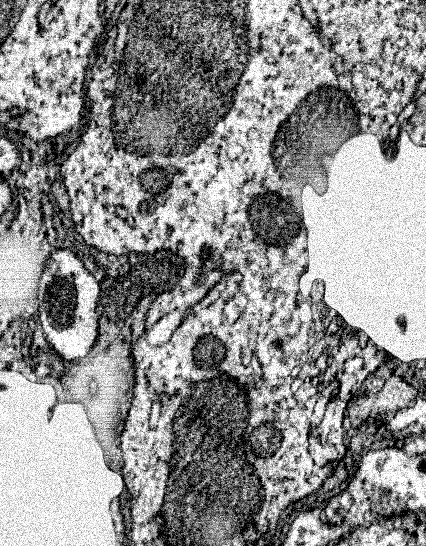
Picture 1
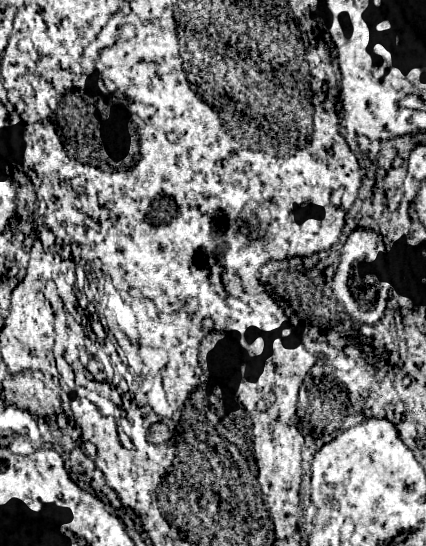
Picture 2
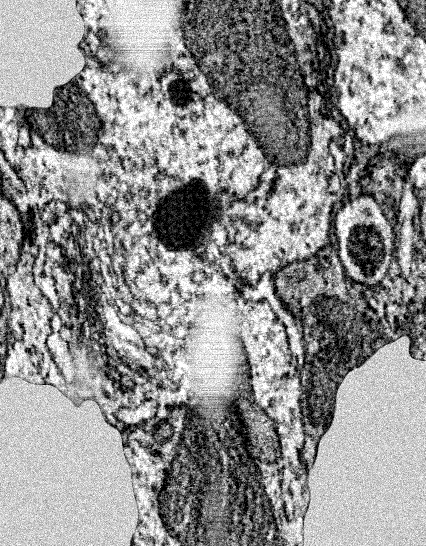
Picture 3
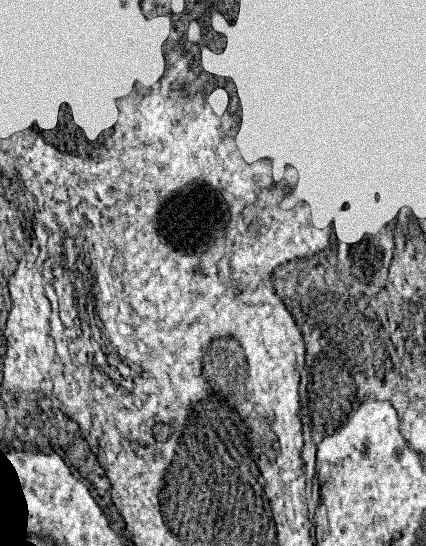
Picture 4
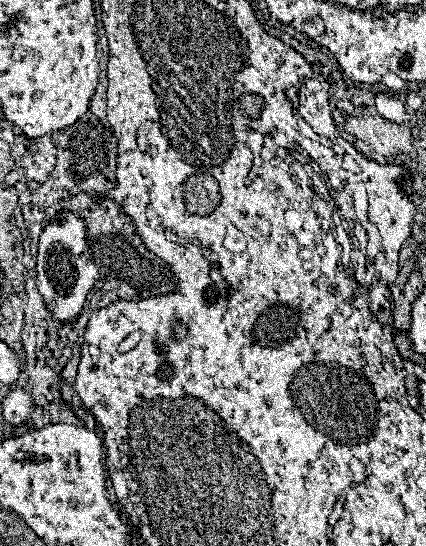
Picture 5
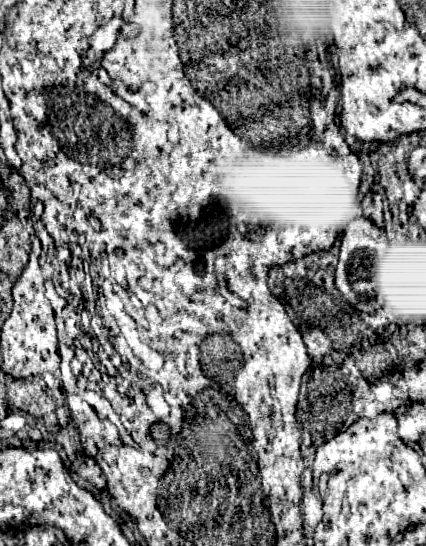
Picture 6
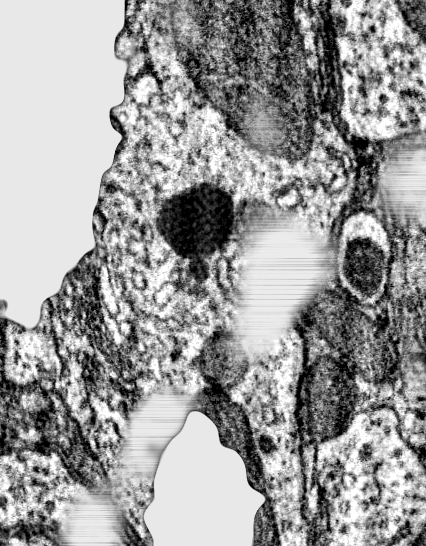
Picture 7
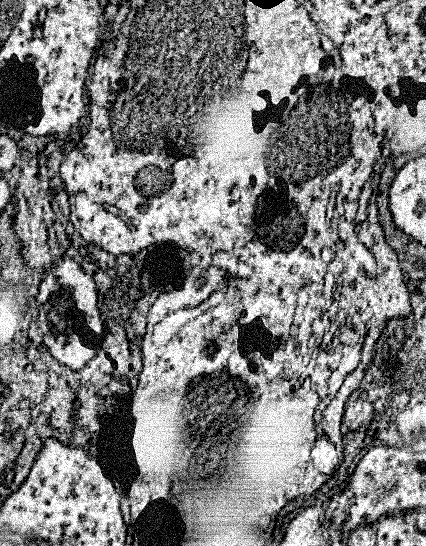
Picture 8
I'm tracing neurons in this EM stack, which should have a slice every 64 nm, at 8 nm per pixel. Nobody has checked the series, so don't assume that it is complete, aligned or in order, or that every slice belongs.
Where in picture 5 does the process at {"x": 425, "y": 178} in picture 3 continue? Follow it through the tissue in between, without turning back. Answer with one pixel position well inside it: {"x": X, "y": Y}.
{"x": 16, "y": 406}

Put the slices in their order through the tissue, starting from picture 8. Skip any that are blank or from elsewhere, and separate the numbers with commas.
8, 1, 5, 2, 6, 7, 4, 3

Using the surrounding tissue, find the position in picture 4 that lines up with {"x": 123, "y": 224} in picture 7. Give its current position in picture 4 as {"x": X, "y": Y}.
{"x": 123, "y": 224}

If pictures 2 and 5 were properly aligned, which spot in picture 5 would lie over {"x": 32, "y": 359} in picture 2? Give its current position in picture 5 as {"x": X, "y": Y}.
{"x": 385, "y": 170}

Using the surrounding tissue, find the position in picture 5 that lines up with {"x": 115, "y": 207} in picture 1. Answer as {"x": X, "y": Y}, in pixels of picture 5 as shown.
{"x": 123, "y": 348}

